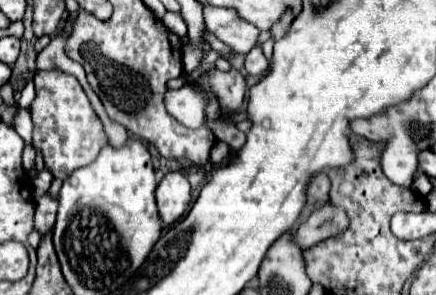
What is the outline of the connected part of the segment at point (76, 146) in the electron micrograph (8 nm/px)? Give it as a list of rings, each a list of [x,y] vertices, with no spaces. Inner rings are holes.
[[[59,69],[37,71],[33,81],[37,89],[37,97],[31,105],[31,119],[35,127],[33,145],[43,151],[45,167],[53,173],[53,177],[65,179],[99,155],[101,147],[107,145],[107,135],[81,83],[73,75]]]

